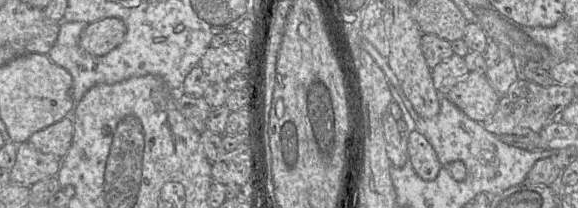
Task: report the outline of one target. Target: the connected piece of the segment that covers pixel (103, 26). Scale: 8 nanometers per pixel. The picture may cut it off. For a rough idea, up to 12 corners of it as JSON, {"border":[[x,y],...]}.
{"border":[[109,17],[86,25],[80,46],[106,55],[120,45],[127,27]]}

